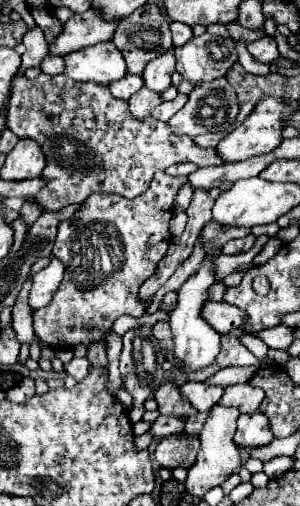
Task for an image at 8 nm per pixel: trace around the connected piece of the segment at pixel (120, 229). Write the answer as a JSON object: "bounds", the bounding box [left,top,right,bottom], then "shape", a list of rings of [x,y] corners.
{"bounds":[35,172,185,348],"shape":[[[157,172],[147,188],[145,194],[129,200],[123,196],[99,192],[91,194],[89,200],[75,212],[73,218],[63,220],[59,224],[57,240],[53,246],[53,256],[59,258],[65,266],[65,276],[55,290],[55,296],[51,298],[51,304],[47,308],[39,308],[35,312],[35,334],[49,346],[53,348],[71,348],[77,342],[89,344],[93,340],[101,340],[113,326],[113,320],[119,318],[121,314],[129,316],[143,316],[143,304],[137,302],[137,292],[139,286],[151,278],[157,270],[159,260],[165,256],[171,234],[169,234],[169,220],[173,216],[173,200],[181,184],[185,184],[185,176],[169,176],[165,172]]]}

